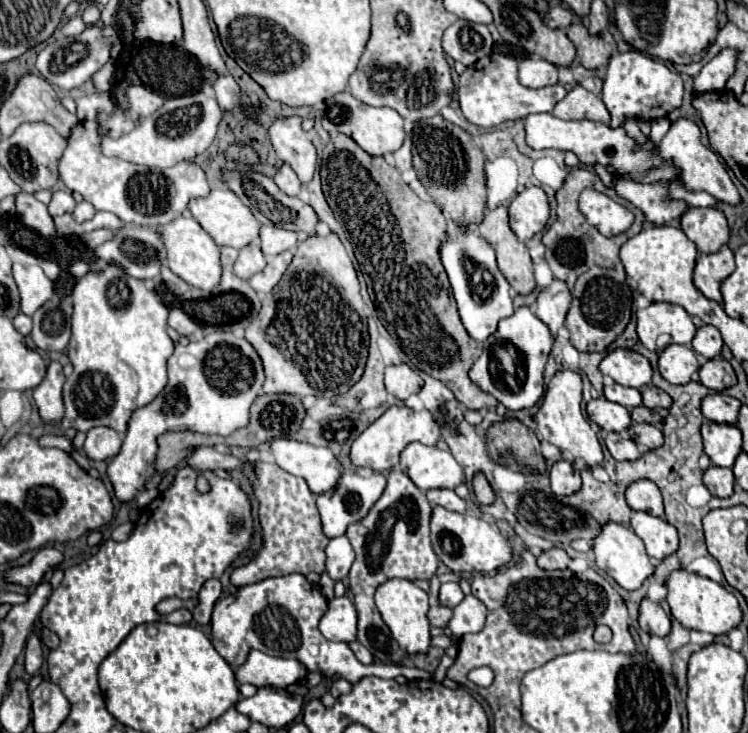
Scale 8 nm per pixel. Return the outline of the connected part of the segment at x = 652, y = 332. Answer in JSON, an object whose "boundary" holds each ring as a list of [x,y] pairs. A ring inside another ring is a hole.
{"boundary":[[[651,303],[645,309],[637,311],[637,335],[641,343],[655,351],[659,335],[671,335],[671,343],[691,343],[695,335],[695,325],[689,313],[673,303]]]}

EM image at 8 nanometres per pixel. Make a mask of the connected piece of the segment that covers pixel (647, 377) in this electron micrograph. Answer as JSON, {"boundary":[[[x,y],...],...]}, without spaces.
{"boundary":[[[613,349],[605,355],[605,359],[599,363],[599,369],[603,375],[611,377],[619,385],[627,387],[645,387],[651,383],[651,365],[649,361],[629,349]]]}

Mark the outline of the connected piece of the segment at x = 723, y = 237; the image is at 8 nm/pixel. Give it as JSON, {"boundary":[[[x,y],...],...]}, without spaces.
{"boundary":[[[689,207],[681,215],[681,229],[697,245],[699,253],[715,253],[729,239],[729,227],[727,227],[725,213],[721,209],[717,209],[717,207]]]}

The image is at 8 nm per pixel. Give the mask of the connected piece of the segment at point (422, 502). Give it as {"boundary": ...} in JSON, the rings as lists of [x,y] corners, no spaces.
{"boundary":[[[391,469],[387,475],[387,487],[381,495],[381,499],[371,507],[369,515],[347,527],[347,537],[357,553],[355,563],[349,571],[349,587],[355,595],[355,607],[359,615],[359,631],[357,641],[365,645],[375,661],[385,665],[401,665],[409,655],[399,649],[399,643],[391,637],[391,631],[383,623],[373,593],[375,589],[391,579],[391,577],[405,577],[405,579],[429,579],[437,569],[437,555],[429,541],[429,517],[431,517],[431,505],[421,489],[415,487],[415,483],[399,469]]]}

